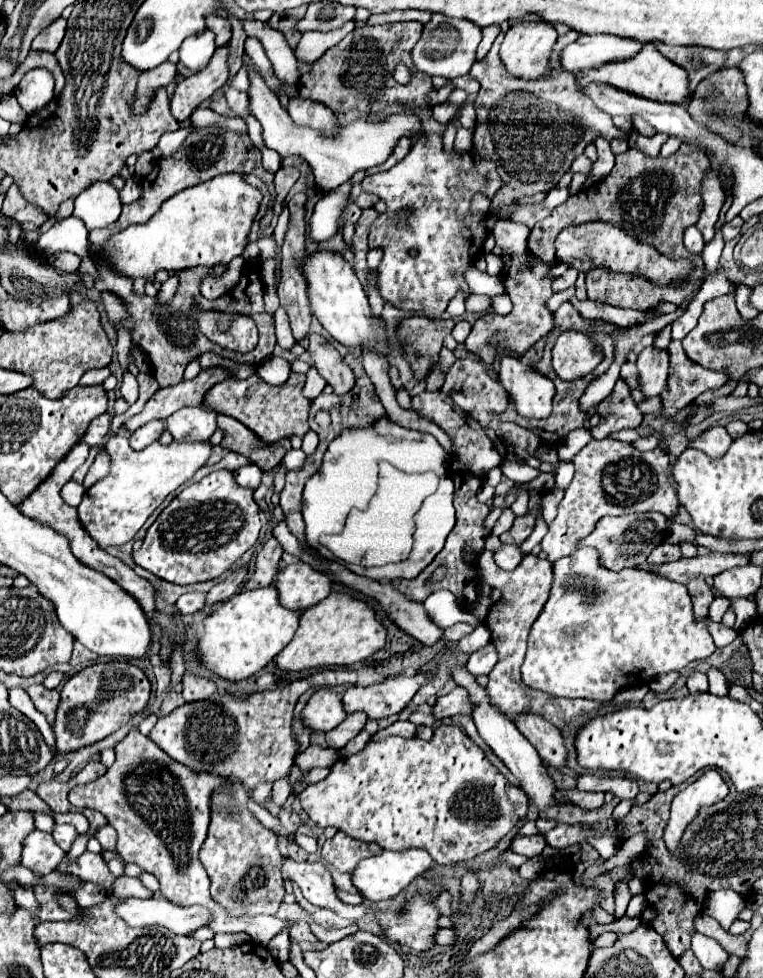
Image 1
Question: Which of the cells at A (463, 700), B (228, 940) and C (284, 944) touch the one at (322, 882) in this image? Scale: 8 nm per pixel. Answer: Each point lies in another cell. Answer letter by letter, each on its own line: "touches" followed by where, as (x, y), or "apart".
A: apart
B: apart
C: apart

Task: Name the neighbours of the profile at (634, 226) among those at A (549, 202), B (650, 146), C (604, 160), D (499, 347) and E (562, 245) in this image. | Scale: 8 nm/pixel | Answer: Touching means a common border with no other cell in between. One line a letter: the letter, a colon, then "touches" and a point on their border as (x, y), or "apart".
A: touches (560, 204)
B: touches (644, 153)
C: touches (609, 172)
D: touches (535, 252)
E: touches (624, 232)

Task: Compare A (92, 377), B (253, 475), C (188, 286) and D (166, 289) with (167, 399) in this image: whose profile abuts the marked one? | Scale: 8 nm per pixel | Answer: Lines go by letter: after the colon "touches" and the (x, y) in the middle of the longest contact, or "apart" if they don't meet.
A: apart
B: apart
C: touches (171, 384)
D: apart

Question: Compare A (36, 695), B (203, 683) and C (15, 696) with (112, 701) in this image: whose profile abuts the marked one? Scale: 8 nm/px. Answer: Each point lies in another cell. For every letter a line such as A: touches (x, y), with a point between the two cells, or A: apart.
A: touches (56, 709)
B: apart
C: touches (55, 741)

